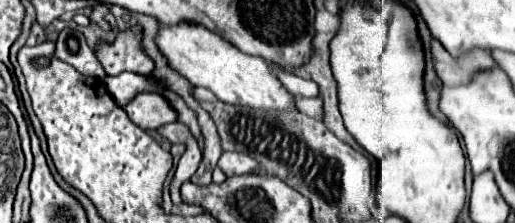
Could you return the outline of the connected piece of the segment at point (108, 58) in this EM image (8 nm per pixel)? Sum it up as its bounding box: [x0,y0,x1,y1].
[95,26,155,74]

